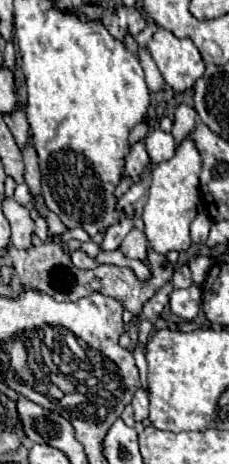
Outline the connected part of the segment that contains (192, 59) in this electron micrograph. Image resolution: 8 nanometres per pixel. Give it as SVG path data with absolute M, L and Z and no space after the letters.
M158 28L148 42L148 50L164 78L164 82L176 92L184 94L194 88L196 80L204 76L204 62L192 40L180 40L172 32Z

